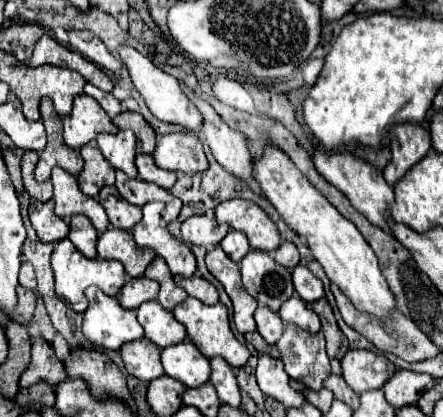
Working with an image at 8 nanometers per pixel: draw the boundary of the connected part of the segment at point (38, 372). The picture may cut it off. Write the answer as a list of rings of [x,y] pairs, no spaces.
[[[36,339],[32,345],[32,361],[28,369],[20,377],[20,389],[32,387],[40,381],[48,381],[48,385],[58,385],[66,379],[66,369],[64,365],[56,359],[54,349],[50,343]]]

